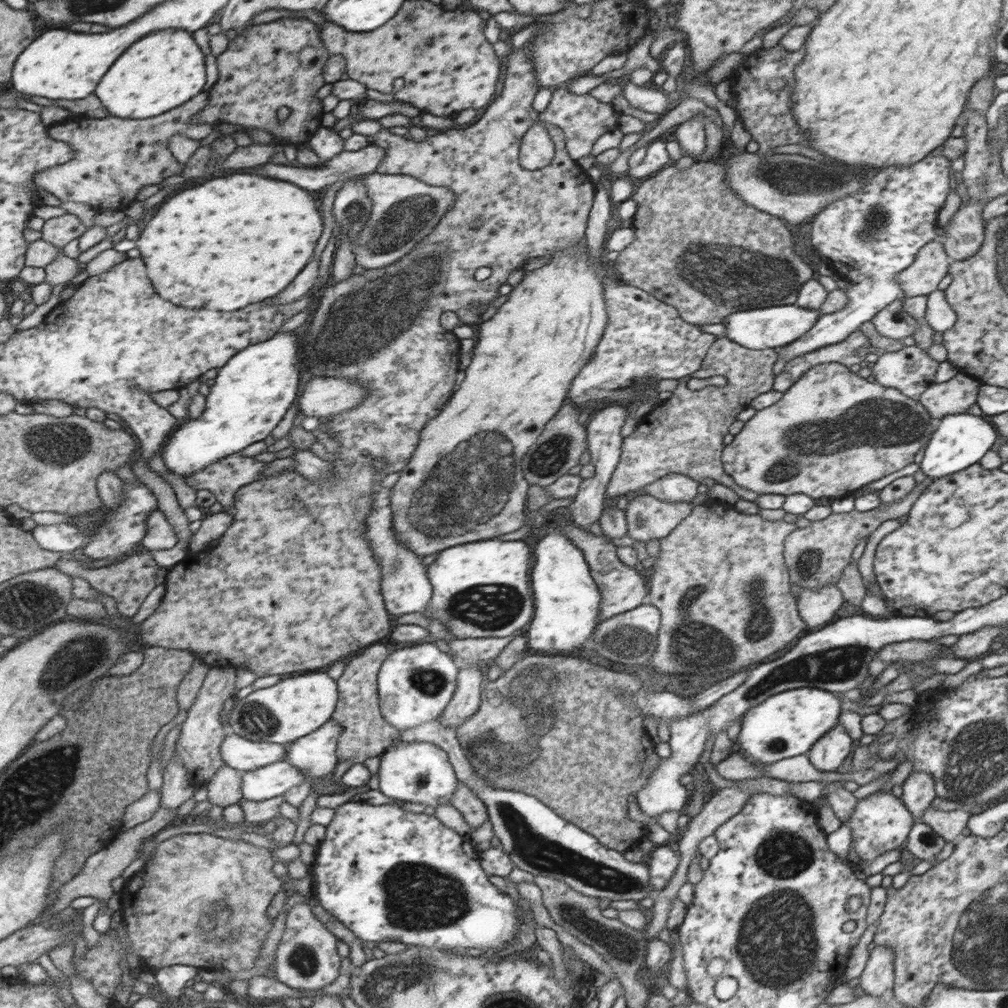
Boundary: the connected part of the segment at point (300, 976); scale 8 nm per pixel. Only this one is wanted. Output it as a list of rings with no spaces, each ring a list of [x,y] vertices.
[[[307,900],[296,904],[286,918],[286,929],[276,953],[276,978],[294,989],[321,990],[344,973],[341,959],[337,950],[337,936],[315,918]]]

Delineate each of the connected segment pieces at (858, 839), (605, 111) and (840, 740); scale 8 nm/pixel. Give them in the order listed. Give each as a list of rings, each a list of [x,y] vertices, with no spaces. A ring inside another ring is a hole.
[[[879,791],[856,800],[856,809],[845,825],[850,828],[854,849],[861,861],[869,862],[887,850],[895,850],[901,842],[906,842],[907,832],[914,824],[912,813],[901,798],[891,793]]]
[[[563,86],[552,90],[551,100],[547,104],[547,108],[539,113],[539,120],[541,124],[553,125],[560,129],[569,157],[576,160],[593,154],[593,146],[597,146],[597,142],[601,142],[601,134],[617,130],[621,116],[621,109],[613,106],[613,102],[599,102],[589,93],[575,95]]]
[[[837,723],[824,734],[807,754],[808,761],[821,772],[834,771],[851,752],[851,737]]]

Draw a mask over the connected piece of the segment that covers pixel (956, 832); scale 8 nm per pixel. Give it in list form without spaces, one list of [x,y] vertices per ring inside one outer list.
[[[931,806],[925,809],[921,815],[920,822],[932,827],[941,838],[947,842],[955,842],[961,837],[960,831],[966,826],[971,812],[956,810],[953,813],[940,812]]]

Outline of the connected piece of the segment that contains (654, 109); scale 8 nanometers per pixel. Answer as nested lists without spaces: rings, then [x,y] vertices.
[[[630,81],[621,83],[623,98],[627,101],[629,108],[635,108],[646,113],[654,113],[663,116],[671,110],[675,102],[671,102],[666,93],[637,87]]]

